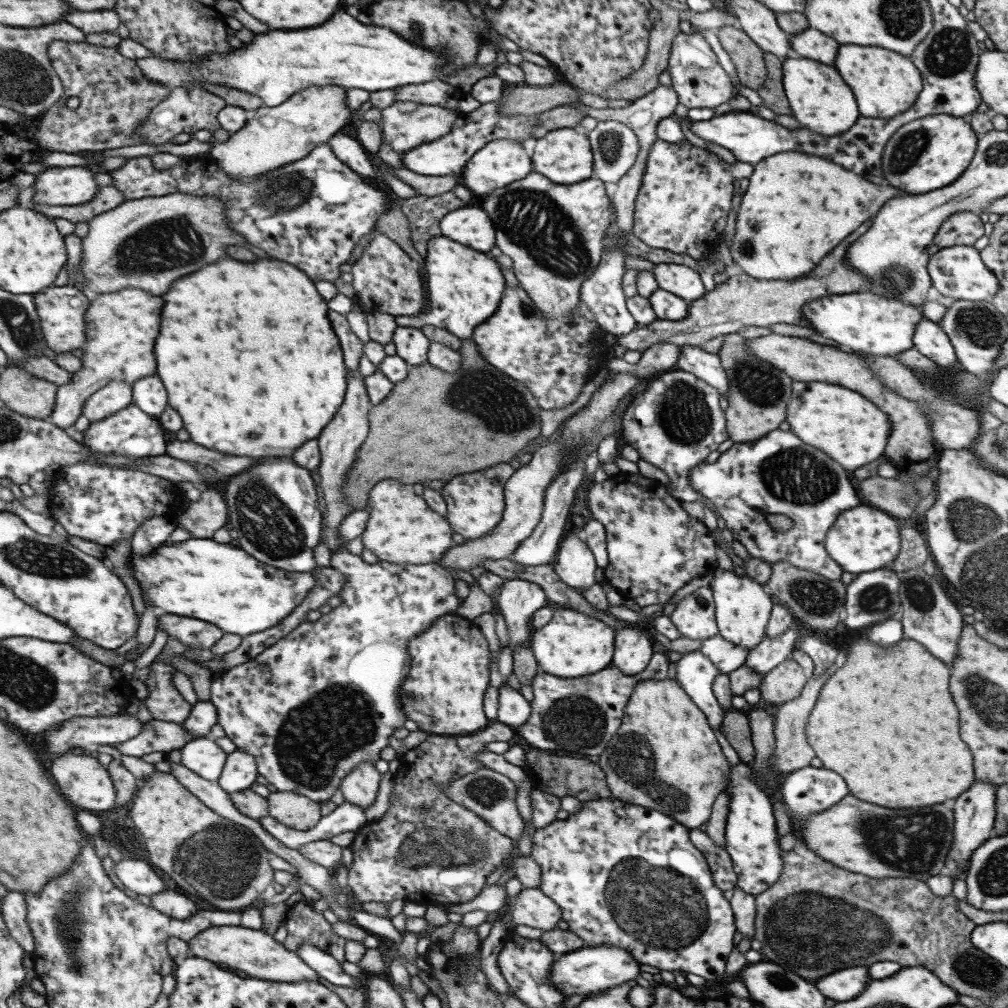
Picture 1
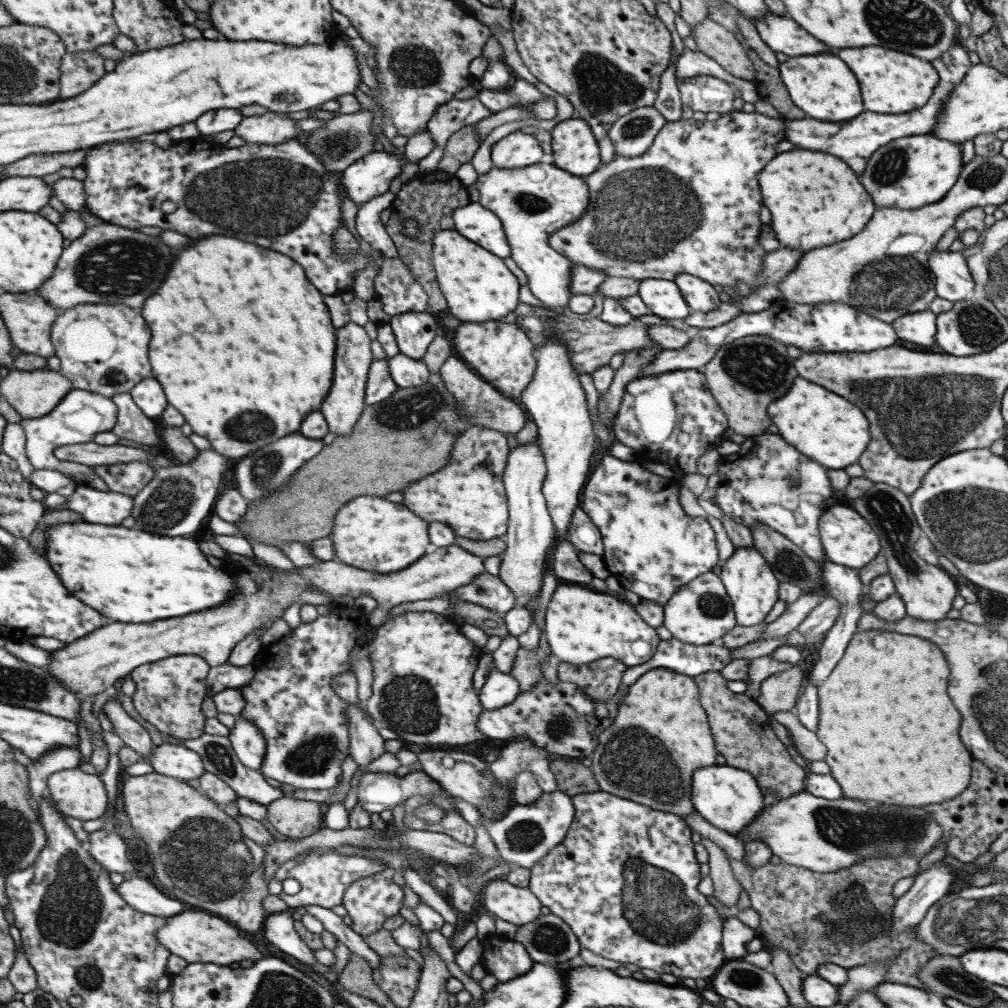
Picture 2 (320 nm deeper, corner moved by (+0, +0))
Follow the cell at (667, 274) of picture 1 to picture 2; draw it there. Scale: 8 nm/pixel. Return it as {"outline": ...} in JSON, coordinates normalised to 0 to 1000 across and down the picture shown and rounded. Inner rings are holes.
{"outline":[[[673,272],[667,278],[674,287],[680,302],[689,310],[703,310],[714,303],[707,283],[684,272]]]}

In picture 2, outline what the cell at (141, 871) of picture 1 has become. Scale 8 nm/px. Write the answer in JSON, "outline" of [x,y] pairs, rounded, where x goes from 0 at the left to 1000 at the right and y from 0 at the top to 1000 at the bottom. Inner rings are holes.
{"outline":[[[96,823],[87,829],[84,838],[87,846],[106,866],[128,866],[128,857],[124,850],[124,835],[111,824]]]}

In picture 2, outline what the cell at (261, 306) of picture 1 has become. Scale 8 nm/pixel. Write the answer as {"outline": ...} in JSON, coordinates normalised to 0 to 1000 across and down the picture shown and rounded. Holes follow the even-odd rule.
{"outline":[[[205,234],[201,238],[191,238],[186,246],[178,248],[162,282],[154,288],[152,294],[148,294],[142,300],[140,313],[144,315],[150,327],[149,366],[152,367],[154,375],[158,377],[166,399],[176,409],[182,411],[184,419],[188,421],[191,430],[206,437],[209,445],[225,456],[237,456],[261,440],[267,440],[283,431],[296,429],[301,414],[305,413],[309,407],[315,407],[328,384],[333,326],[327,319],[325,306],[319,299],[319,292],[310,282],[307,282],[299,264],[278,250],[265,250],[265,246],[257,246],[253,242],[245,242],[245,240],[239,240],[233,236],[221,236],[221,234]]]}

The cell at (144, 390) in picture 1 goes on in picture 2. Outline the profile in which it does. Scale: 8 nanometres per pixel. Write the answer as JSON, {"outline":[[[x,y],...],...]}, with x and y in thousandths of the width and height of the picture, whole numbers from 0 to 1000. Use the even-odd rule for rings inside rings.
{"outline":[[[152,373],[136,379],[127,391],[138,407],[149,416],[158,413],[166,403],[160,383],[156,377],[152,377]]]}

